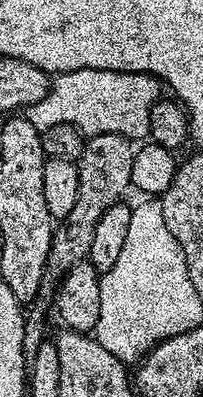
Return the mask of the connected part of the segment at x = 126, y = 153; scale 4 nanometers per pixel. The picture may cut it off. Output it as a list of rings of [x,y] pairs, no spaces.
[[[99,131],[86,139],[84,149],[78,158],[78,192],[76,205],[72,205],[72,213],[64,217],[55,226],[52,233],[52,245],[48,249],[48,261],[44,269],[44,277],[40,281],[38,296],[29,304],[25,312],[26,324],[24,325],[24,353],[34,356],[36,349],[47,338],[46,314],[51,314],[52,304],[56,299],[56,288],[61,279],[72,269],[72,265],[83,262],[92,249],[92,236],[96,233],[96,225],[100,217],[112,205],[116,205],[123,198],[127,190],[131,190],[132,165],[136,147],[131,140],[118,133]]]

